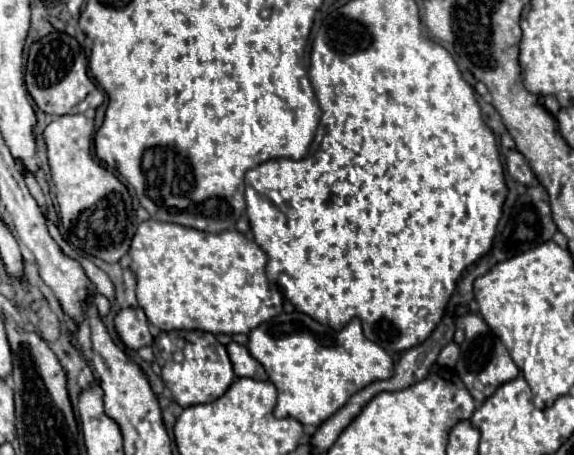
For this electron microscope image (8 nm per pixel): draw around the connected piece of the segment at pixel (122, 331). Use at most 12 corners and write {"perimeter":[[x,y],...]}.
{"perimeter":[[124,308],[114,328],[130,350],[152,346],[142,308]]}

